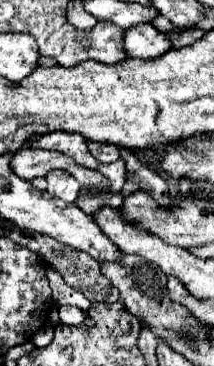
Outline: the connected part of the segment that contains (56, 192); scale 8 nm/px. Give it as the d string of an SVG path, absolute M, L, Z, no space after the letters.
M50 172L50 176L46 176L48 180L48 194L54 198L60 198L64 202L74 202L80 194L80 184L78 180L70 178L70 174L64 172Z

